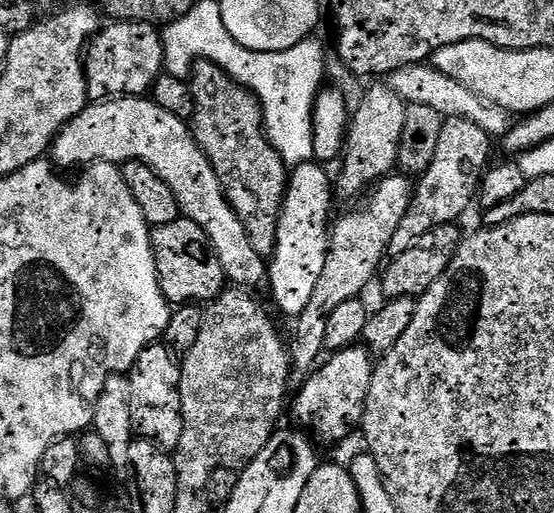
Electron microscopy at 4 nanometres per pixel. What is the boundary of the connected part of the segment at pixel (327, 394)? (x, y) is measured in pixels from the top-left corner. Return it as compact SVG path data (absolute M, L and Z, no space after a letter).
M363 345L348 346L344 350L337 350L331 355L332 362L325 361L319 368L313 370L310 377L302 383L296 394L296 399L291 399L290 414L296 417L295 425L301 431L307 432L317 443L344 442L351 436L352 430L361 429L364 421L364 395L365 391L356 383L354 375L348 371L348 366L364 366L370 361L370 355Z

